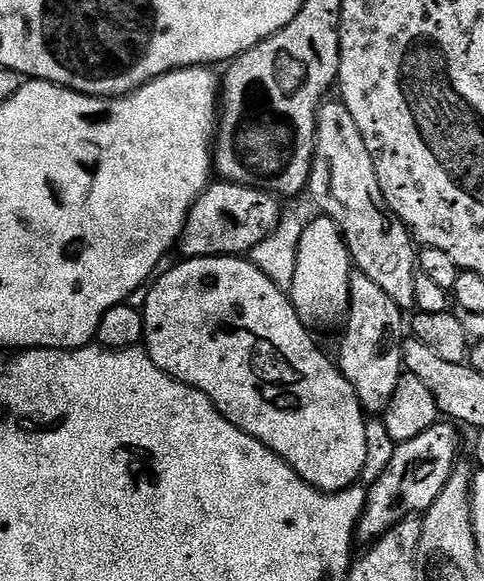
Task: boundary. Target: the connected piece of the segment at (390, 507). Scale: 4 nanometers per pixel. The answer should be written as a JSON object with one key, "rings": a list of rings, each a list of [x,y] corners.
{"rings":[[[440,422],[429,426],[425,434],[417,434],[417,438],[394,445],[395,453],[388,458],[387,469],[376,478],[375,485],[370,485],[367,504],[359,519],[357,536],[360,541],[364,540],[364,545],[374,544],[393,526],[427,512],[437,502],[437,494],[445,490],[445,482],[449,482],[460,459],[458,430],[454,423]]]}

